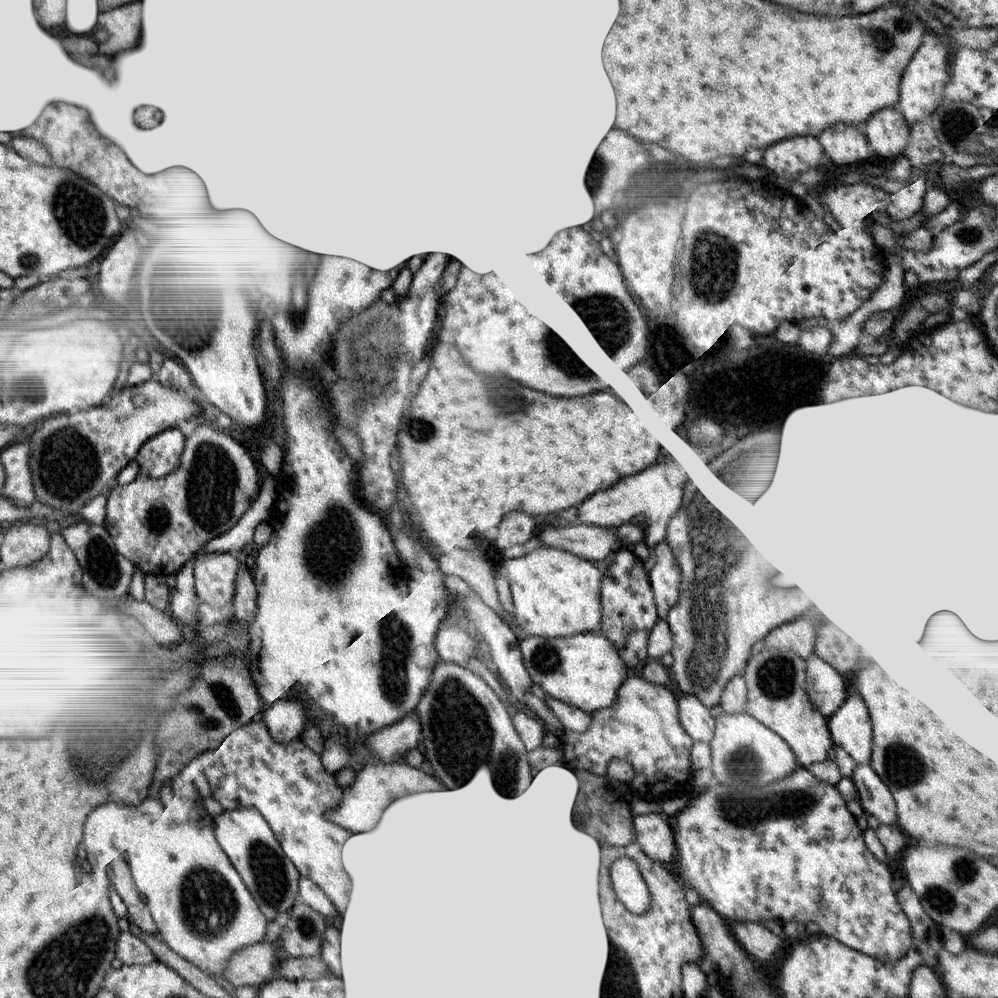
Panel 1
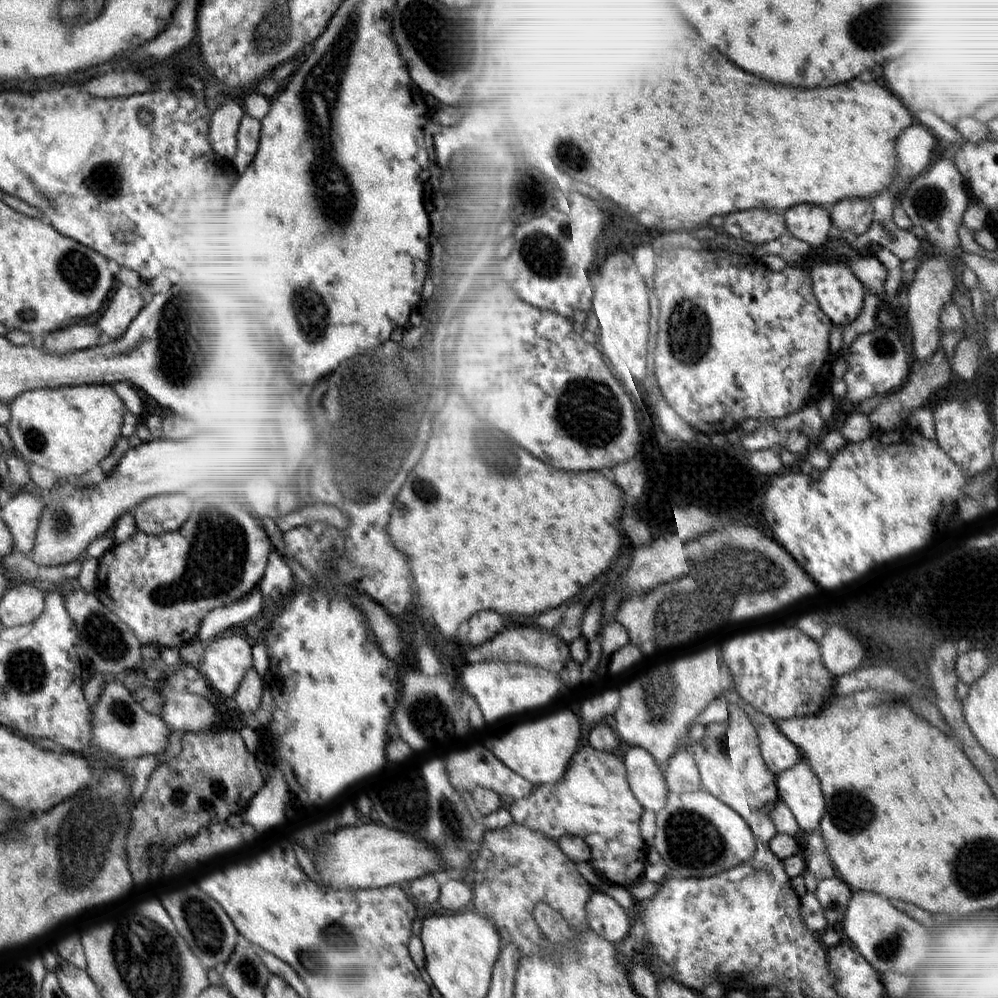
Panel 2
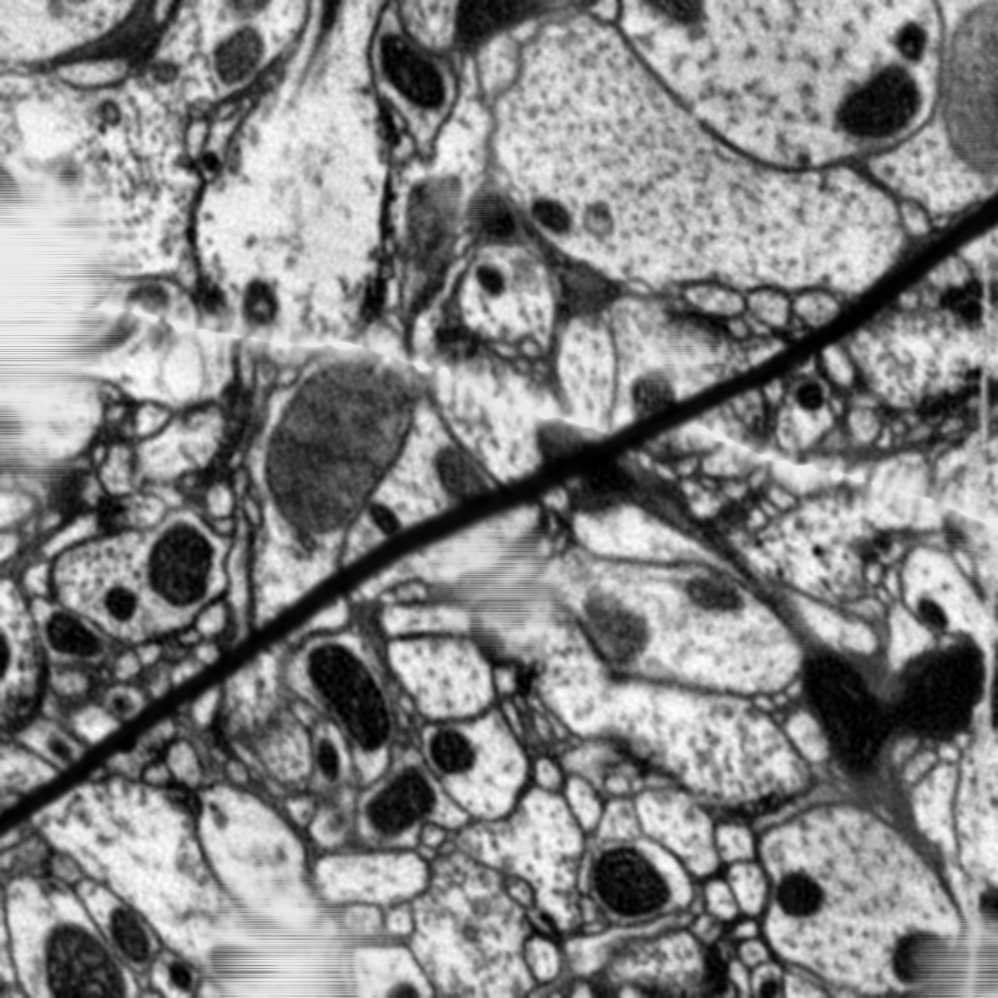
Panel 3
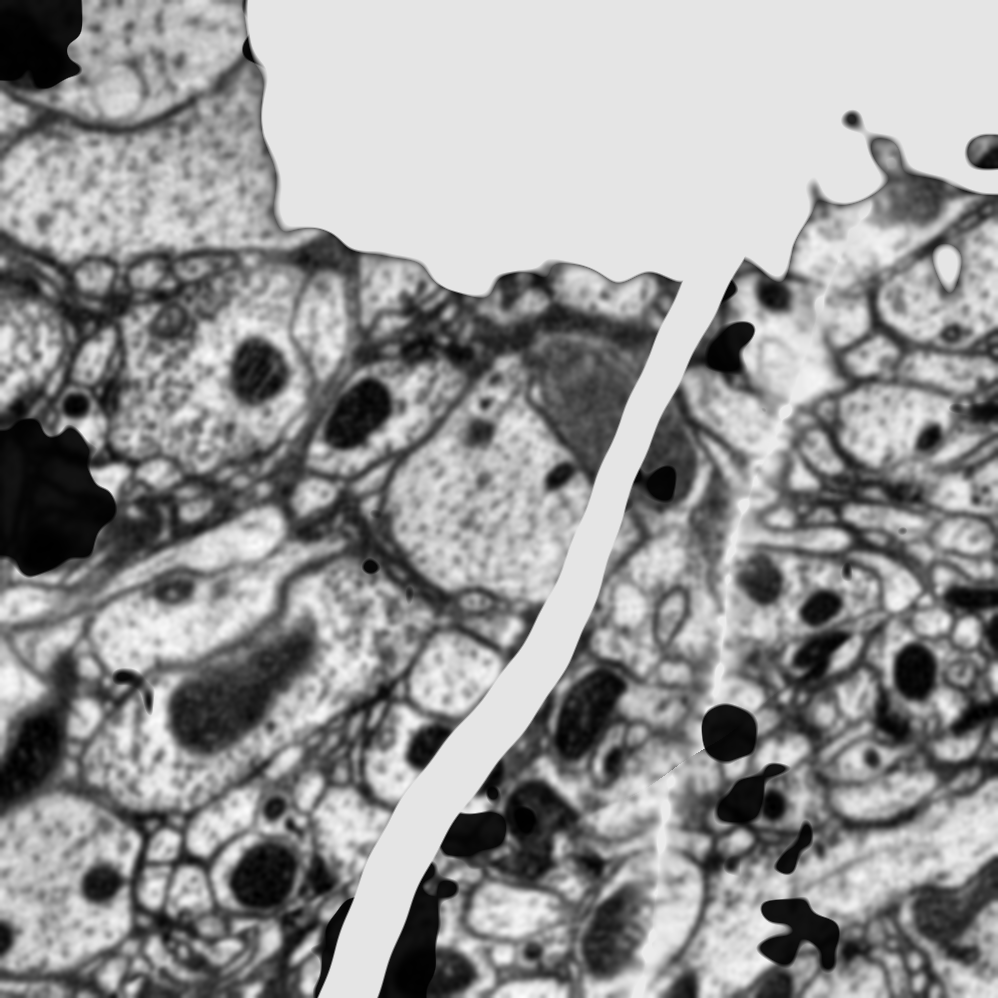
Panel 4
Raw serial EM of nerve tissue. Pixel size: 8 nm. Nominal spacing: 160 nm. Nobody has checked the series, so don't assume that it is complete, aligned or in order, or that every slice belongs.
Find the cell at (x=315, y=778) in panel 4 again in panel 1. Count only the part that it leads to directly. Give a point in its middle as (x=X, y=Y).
(x=698, y=721)

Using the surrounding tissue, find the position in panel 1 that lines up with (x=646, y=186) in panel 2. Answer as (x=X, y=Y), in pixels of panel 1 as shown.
(x=673, y=124)

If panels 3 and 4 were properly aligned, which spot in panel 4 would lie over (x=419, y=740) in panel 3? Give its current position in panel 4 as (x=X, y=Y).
(x=520, y=761)

